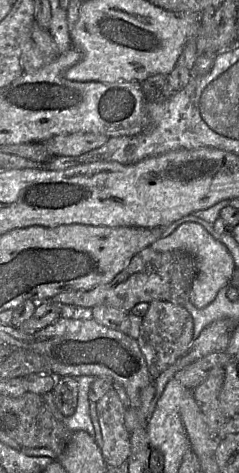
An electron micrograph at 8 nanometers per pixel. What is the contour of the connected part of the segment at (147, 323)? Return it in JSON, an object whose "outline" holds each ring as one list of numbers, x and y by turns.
{"outline":[[154,300,143,316,137,342,146,360,152,378,158,377,191,347,193,338,193,319,181,305,169,301]]}

